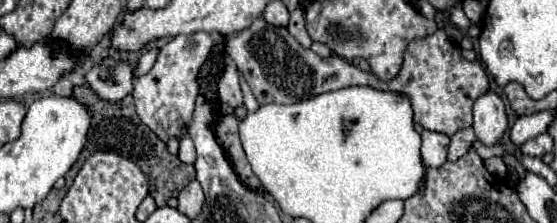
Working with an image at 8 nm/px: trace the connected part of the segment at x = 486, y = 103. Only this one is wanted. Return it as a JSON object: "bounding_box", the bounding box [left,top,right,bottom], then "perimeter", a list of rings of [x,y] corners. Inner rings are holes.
{"bounding_box":[472,91,508,145],"perimeter":[[[488,91],[474,101],[472,109],[474,109],[472,127],[476,131],[476,137],[484,145],[494,145],[502,141],[502,135],[508,129],[508,119],[502,99],[494,91]]]}

